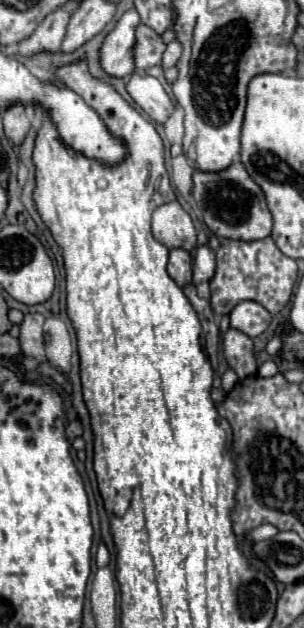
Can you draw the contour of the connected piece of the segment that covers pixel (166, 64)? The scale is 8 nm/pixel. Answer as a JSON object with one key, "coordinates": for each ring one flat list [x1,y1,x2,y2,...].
{"coordinates":[[172,41,172,43,166,47,164,55,162,55,162,67,164,67,164,69,170,69,170,67,174,67,174,65,176,65,176,61,178,61,178,57,180,57,180,53,182,53,182,47,180,47,180,43]]}

